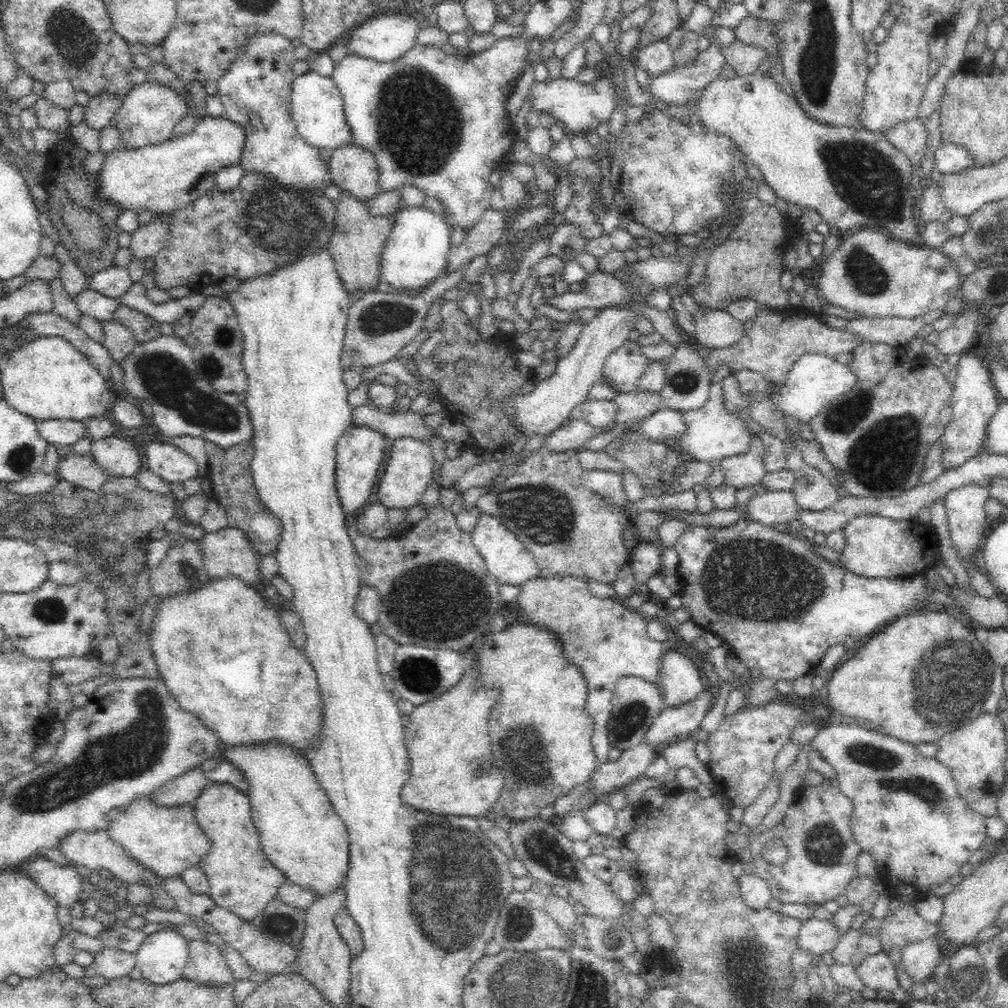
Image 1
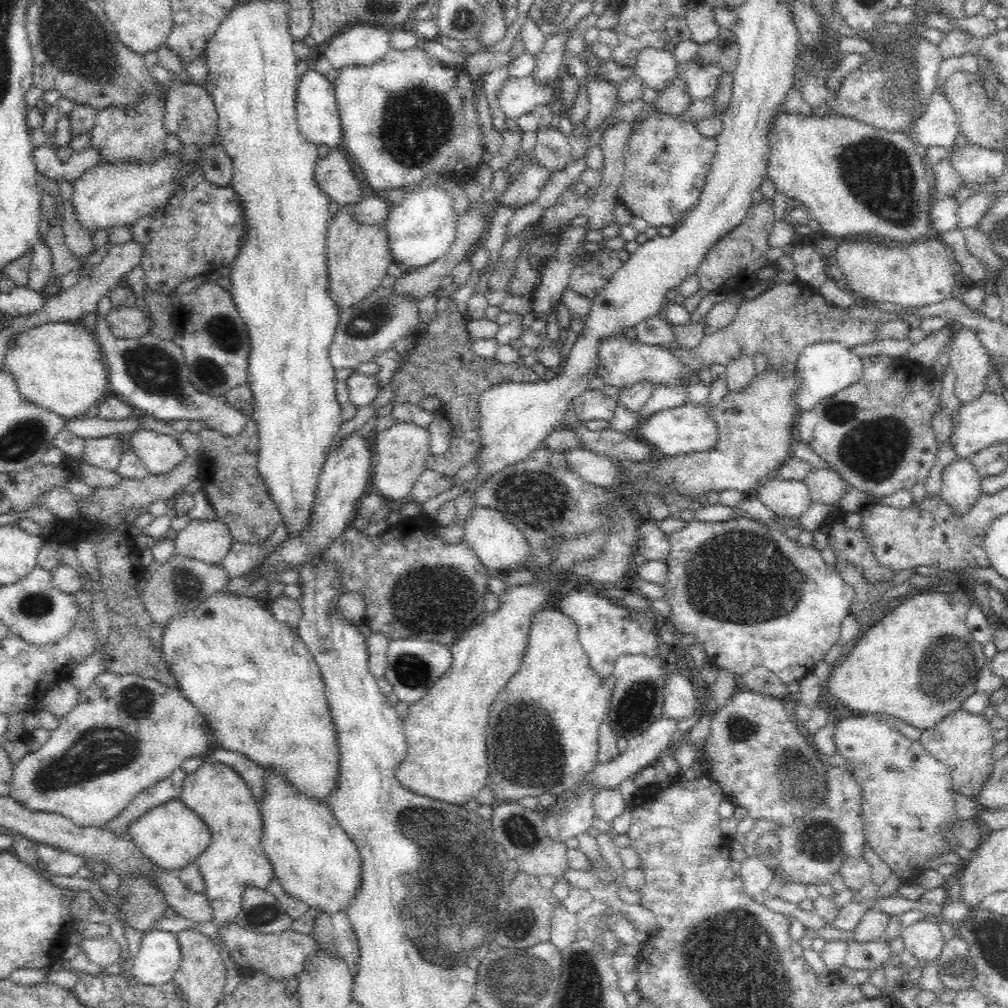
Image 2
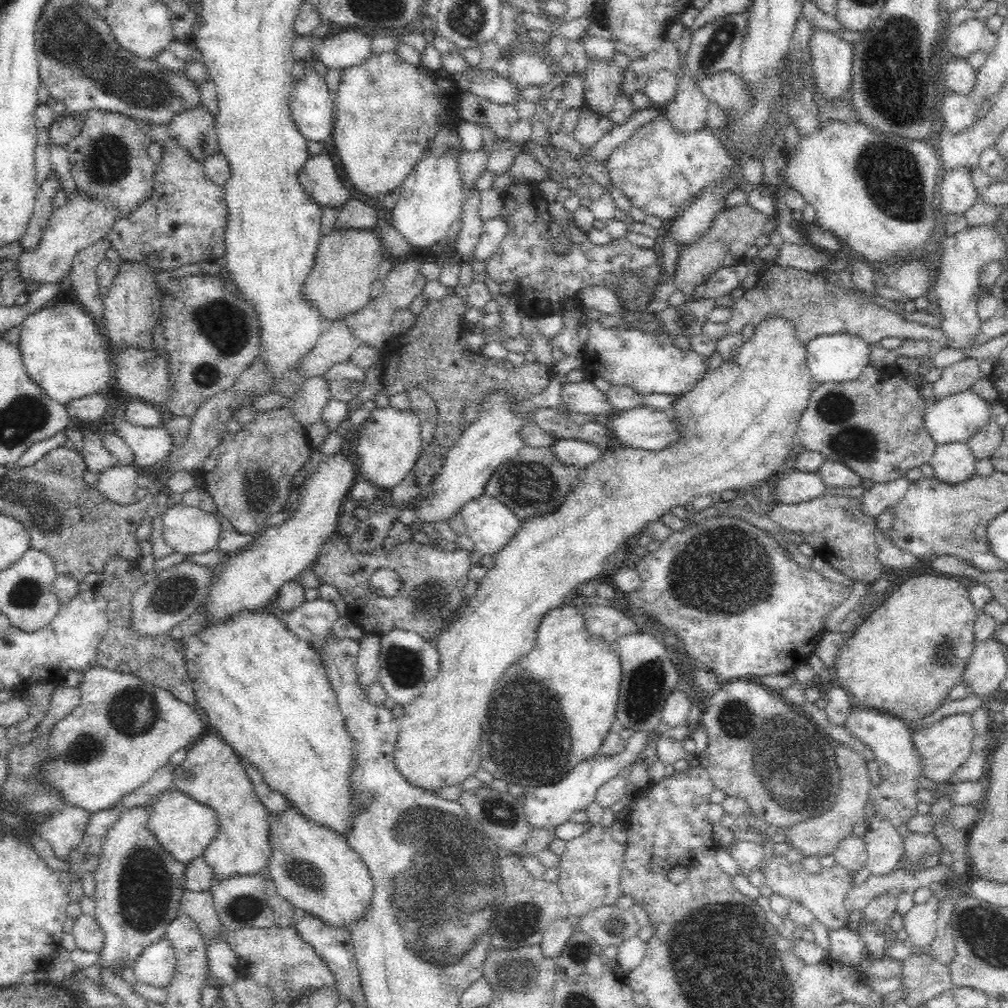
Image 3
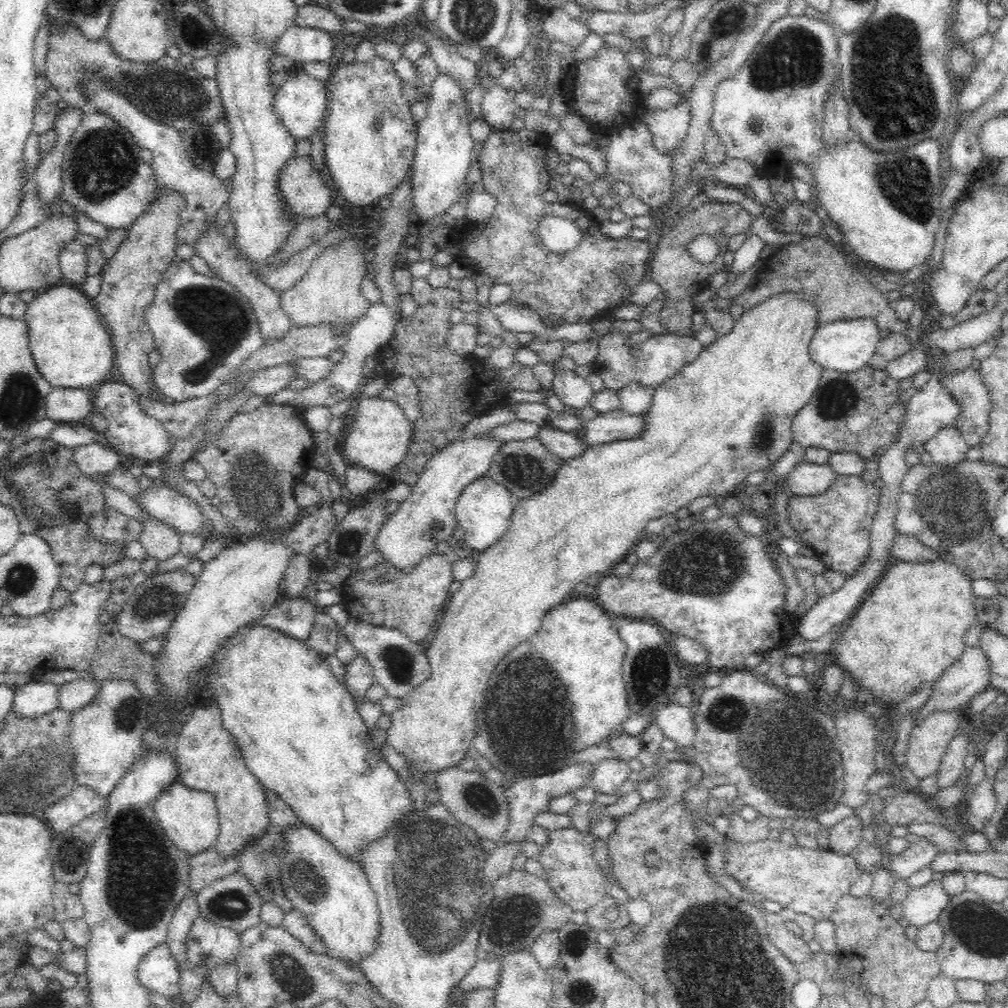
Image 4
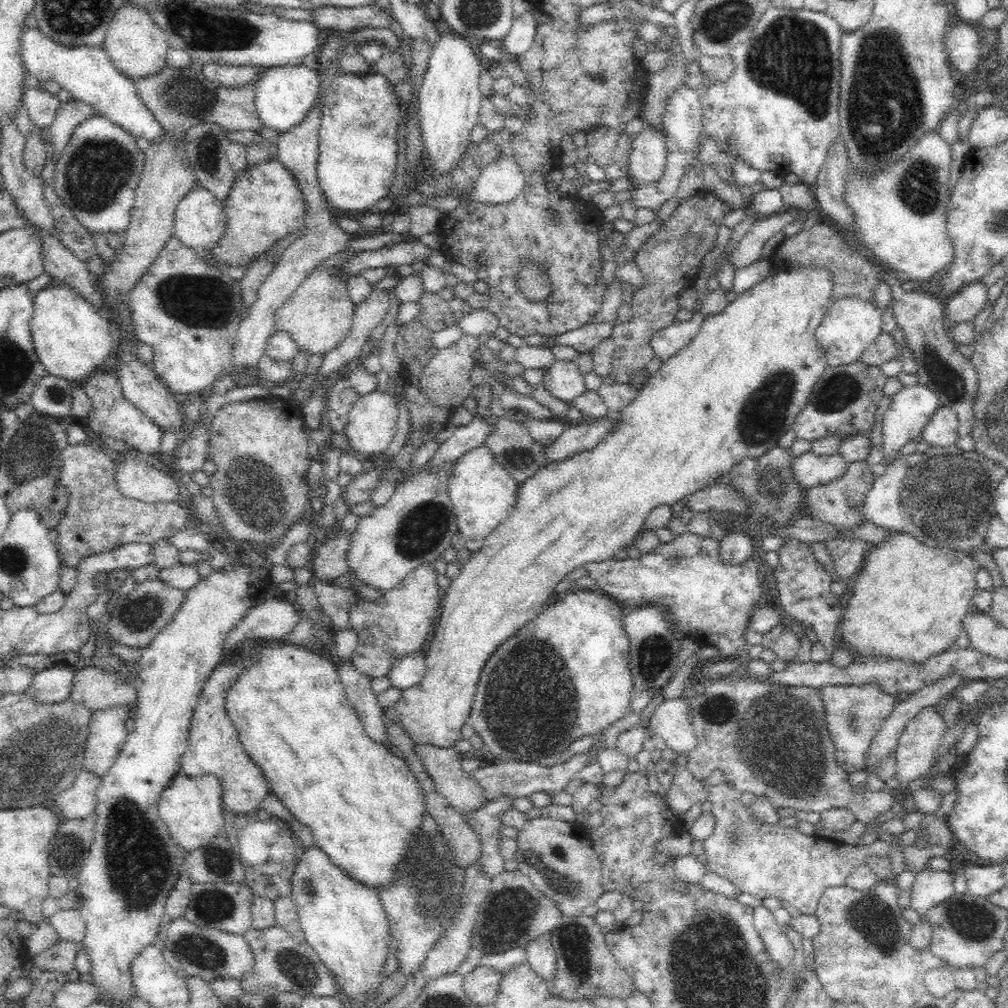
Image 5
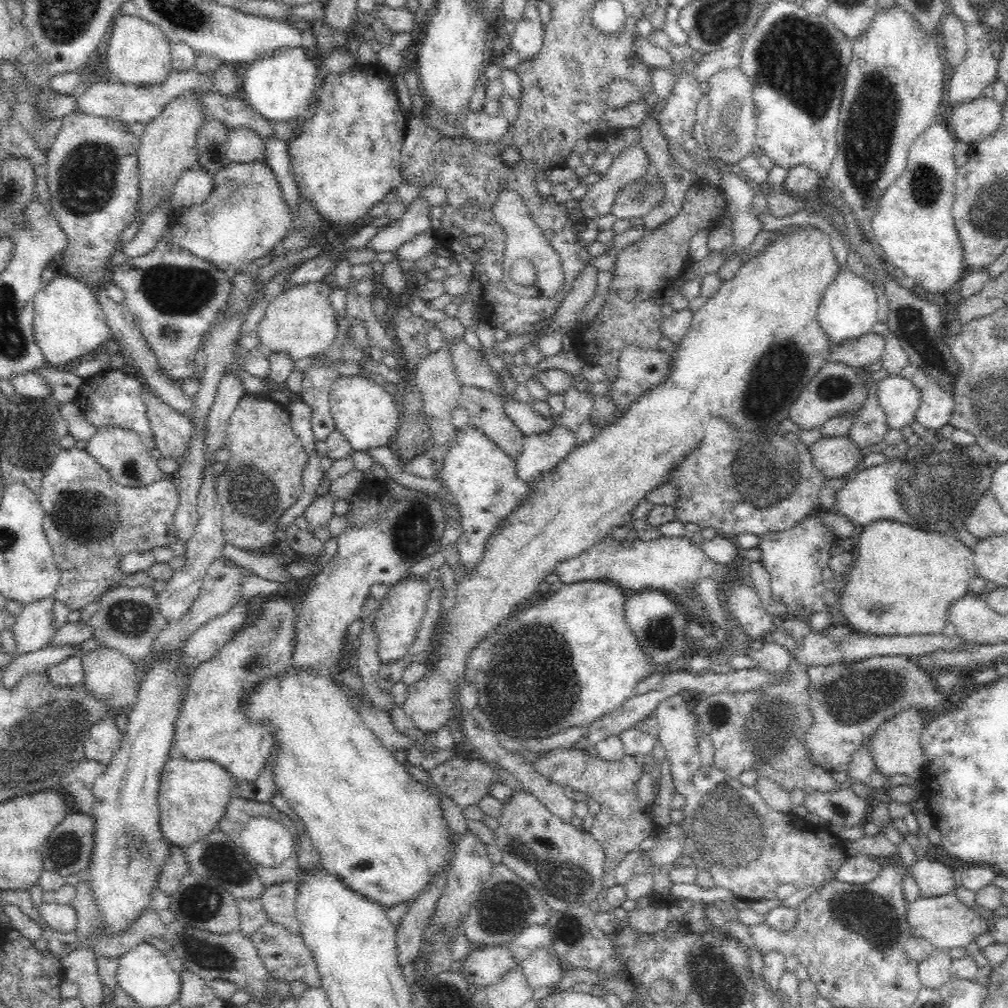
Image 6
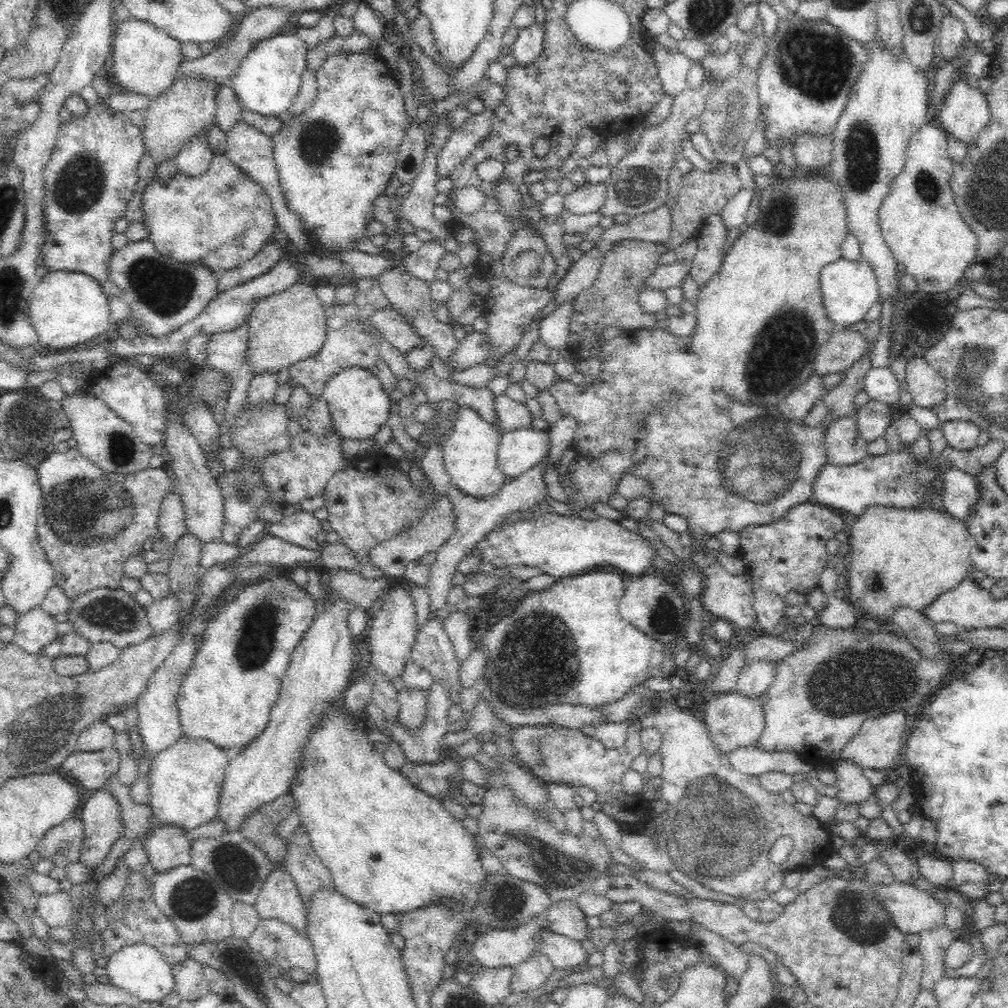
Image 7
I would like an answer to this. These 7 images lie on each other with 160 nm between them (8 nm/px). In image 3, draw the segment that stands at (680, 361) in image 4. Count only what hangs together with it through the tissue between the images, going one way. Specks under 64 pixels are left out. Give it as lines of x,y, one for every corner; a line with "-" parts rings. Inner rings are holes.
584,314
584,321
589,331
582,358
582,369
590,376
602,377
612,385
626,385
642,395
682,395
710,370
708,360
696,351
682,352
668,341
666,335
657,337
642,333
638,328
623,330
618,326
606,328
602,322
590,319

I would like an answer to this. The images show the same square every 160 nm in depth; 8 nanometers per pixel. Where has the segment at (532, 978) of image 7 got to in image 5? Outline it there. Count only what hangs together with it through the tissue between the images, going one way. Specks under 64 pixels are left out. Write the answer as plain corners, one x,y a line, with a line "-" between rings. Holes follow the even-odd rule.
549,935
532,940
525,948
525,956
534,973
550,981
557,970
557,955

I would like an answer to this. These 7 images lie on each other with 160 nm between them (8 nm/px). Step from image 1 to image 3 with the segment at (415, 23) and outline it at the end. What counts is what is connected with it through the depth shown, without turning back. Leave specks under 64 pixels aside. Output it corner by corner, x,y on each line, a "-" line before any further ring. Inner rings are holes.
342,32
332,38
312,40
314,58
325,65
325,69
346,70
364,64
372,56
372,40
363,32

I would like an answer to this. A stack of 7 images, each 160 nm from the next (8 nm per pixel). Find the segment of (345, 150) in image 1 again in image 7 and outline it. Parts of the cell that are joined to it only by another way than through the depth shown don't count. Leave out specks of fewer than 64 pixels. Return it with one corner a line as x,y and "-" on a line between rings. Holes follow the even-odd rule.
225,154
215,156
207,172
198,178
192,179
178,172
169,183
156,177
151,185
143,188
144,216
141,220
150,231
149,240
163,257
198,263
221,273
248,264
264,245
274,242
272,236
279,224
268,193

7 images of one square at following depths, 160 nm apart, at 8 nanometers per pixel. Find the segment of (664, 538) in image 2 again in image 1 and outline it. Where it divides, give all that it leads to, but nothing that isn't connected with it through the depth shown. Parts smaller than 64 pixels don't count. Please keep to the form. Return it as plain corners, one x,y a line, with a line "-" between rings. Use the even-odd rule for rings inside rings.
639,541
631,557
632,575
635,584
638,586
646,584
646,581
661,572
661,550
654,544

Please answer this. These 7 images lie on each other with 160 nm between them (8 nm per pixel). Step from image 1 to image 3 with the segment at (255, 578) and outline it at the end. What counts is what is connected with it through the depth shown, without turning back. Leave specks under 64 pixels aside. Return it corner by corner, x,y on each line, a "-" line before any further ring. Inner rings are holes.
178,504
164,516
164,541
174,553
186,556
218,550
222,526
218,516

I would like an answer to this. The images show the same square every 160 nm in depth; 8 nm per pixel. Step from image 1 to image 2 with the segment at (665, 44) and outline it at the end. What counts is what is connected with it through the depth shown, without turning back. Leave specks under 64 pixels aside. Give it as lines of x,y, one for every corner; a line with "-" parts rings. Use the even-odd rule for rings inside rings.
643,49
633,68
646,87
662,91
677,74
678,61
673,52
663,49

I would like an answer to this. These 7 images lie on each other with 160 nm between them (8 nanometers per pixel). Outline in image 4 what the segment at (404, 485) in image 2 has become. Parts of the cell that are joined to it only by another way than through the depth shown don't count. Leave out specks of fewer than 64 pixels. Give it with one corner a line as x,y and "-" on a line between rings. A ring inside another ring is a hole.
363,396
359,398
357,411
357,415
349,421
346,444
341,453
348,456
352,465
376,473
380,479
390,477
406,460
416,424
394,400

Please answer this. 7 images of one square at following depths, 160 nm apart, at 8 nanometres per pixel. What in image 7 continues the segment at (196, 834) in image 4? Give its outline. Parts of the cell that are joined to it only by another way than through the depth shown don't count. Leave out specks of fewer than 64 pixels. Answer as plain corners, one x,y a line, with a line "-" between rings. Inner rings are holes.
182,735
168,750
150,760
150,808
157,824
178,827
187,834
218,818
219,800
230,757
212,742
195,742

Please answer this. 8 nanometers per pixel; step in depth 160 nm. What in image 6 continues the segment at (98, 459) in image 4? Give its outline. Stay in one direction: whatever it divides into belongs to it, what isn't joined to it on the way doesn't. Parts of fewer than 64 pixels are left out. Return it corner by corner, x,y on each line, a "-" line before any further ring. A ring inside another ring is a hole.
77,447
61,448
44,478
44,492
39,500
45,513
44,533
52,544
54,558
60,569
60,582
53,598
72,611
84,609
106,592
106,588
122,582
125,576
118,569
118,560
122,556
135,551
152,551
158,546
170,547
176,540
174,522
179,508
177,488
173,477
164,478
148,488
120,486
110,479
108,472
88,451

